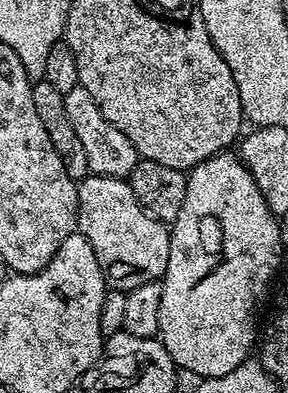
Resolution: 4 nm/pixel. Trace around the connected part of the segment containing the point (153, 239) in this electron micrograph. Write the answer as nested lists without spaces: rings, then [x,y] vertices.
[[[89,175],[76,187],[78,195],[78,232],[94,247],[107,284],[127,291],[142,283],[160,281],[170,259],[170,229],[163,221],[155,221],[134,199],[127,180],[119,177]]]

